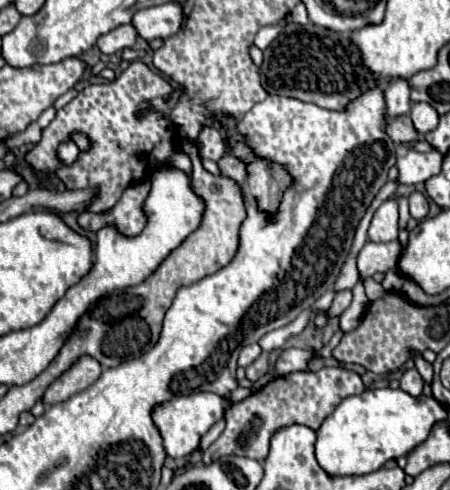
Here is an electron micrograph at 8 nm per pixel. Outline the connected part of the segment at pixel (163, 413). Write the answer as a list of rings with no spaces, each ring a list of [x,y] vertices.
[[[205,391],[193,393],[193,395],[181,395],[171,401],[155,405],[151,411],[151,417],[163,439],[165,453],[173,459],[183,459],[183,457],[191,455],[197,449],[199,439],[209,431],[209,427],[223,417],[223,407],[225,407],[225,403],[219,395],[205,393]]]

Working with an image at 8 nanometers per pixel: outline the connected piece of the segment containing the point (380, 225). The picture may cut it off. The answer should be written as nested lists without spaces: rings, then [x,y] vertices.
[[[387,199],[381,203],[377,213],[371,219],[369,225],[369,239],[377,243],[389,243],[395,241],[399,233],[399,213],[397,213],[397,201]]]

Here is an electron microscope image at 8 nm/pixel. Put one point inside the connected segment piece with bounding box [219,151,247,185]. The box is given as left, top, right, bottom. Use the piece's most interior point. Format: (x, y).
(230, 166)

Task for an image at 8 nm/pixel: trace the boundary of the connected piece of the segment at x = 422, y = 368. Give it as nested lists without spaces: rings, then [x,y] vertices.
[[[411,351],[411,359],[415,361],[415,367],[419,369],[423,381],[431,383],[431,379],[433,379],[433,367],[431,367],[431,363],[427,363],[419,351]]]

